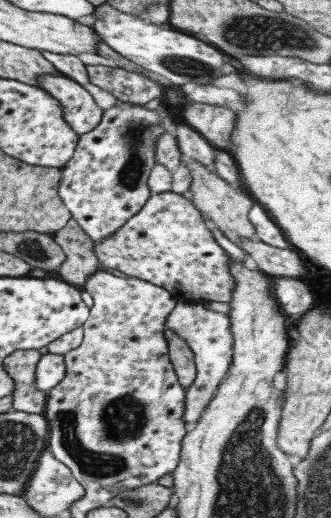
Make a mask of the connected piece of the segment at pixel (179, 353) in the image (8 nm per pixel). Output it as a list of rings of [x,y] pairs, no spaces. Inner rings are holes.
[[[166,329],[164,332],[168,342],[169,356],[174,366],[178,381],[184,388],[189,388],[196,379],[196,364],[194,352],[174,330]]]

